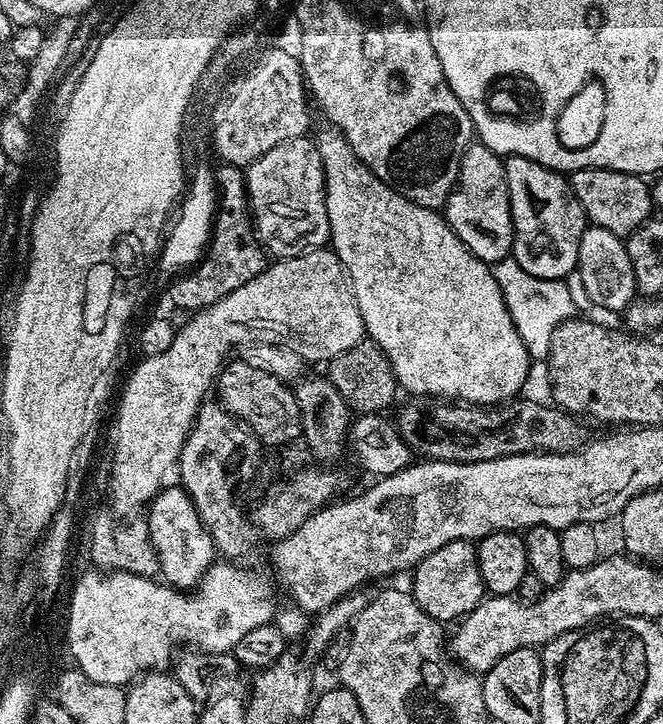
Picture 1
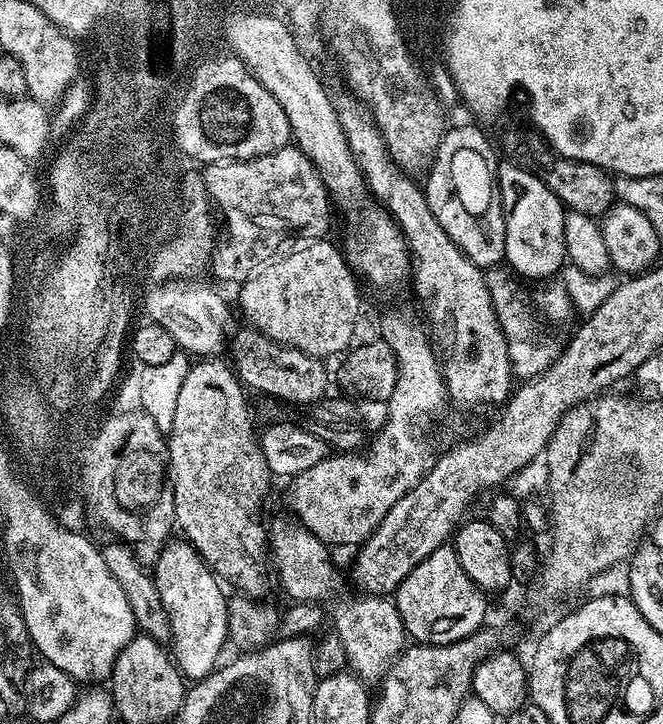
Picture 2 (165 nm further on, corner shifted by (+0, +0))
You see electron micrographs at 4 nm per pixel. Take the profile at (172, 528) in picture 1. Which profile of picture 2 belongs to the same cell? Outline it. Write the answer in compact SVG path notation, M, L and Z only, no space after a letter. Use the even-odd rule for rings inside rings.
M187 542L179 543L164 545L154 565L154 579L172 631L170 652L174 663L181 676L197 682L217 667L216 659L228 640L228 596L220 589L222 584L216 573L204 563L196 549Z

